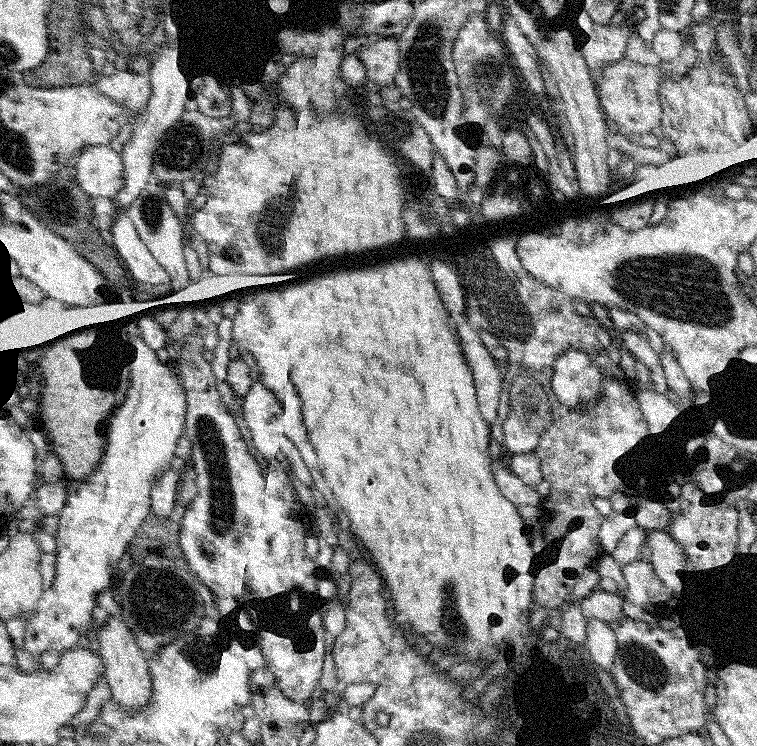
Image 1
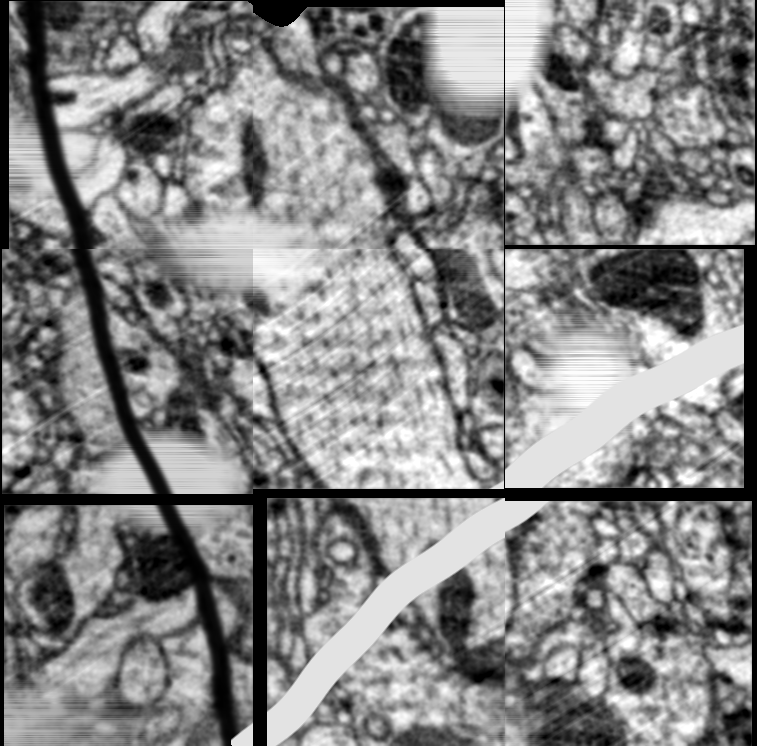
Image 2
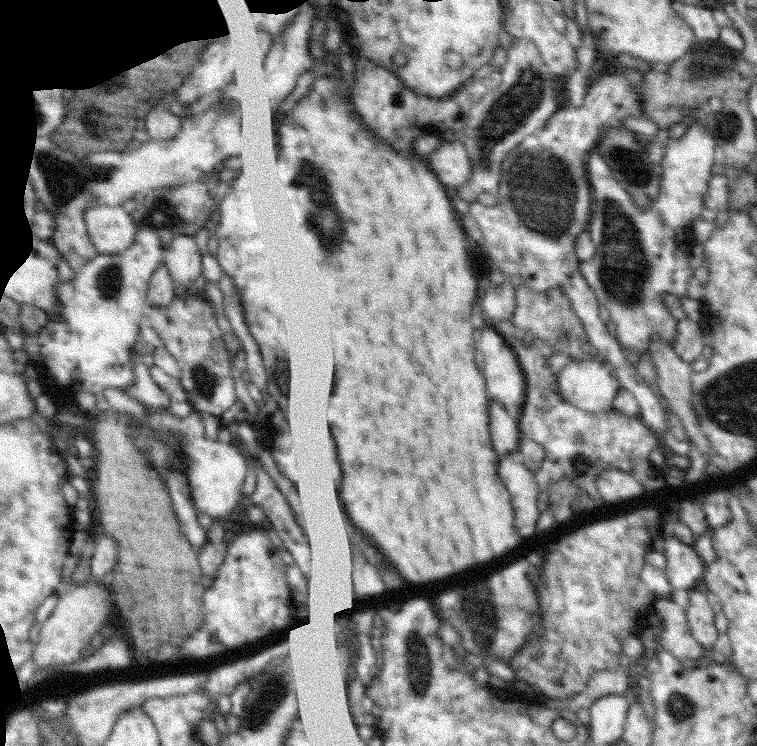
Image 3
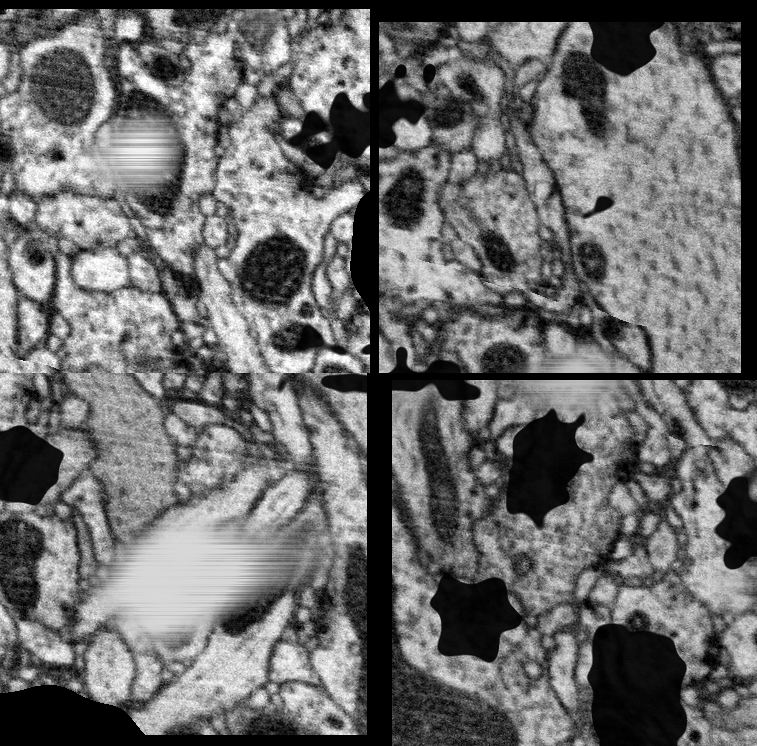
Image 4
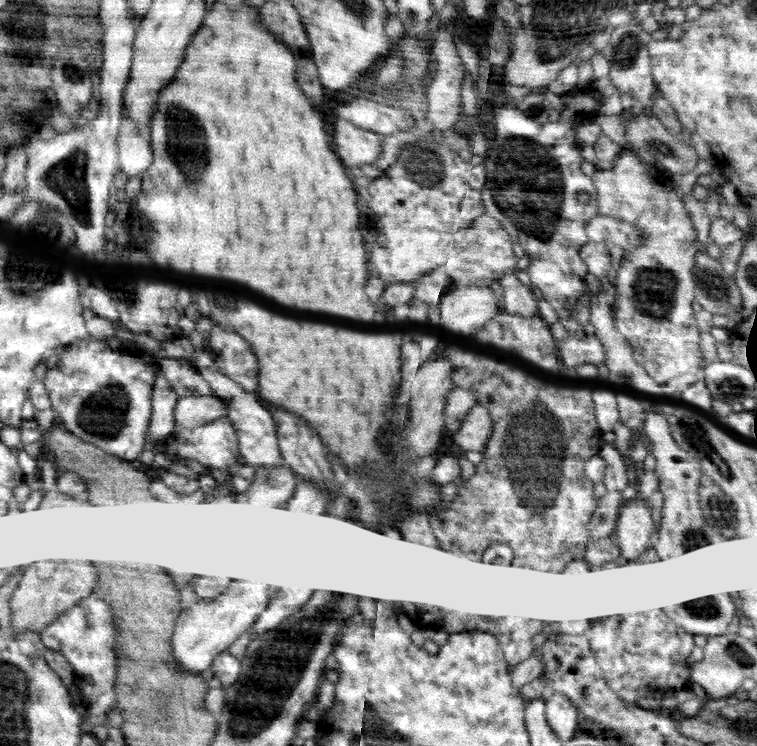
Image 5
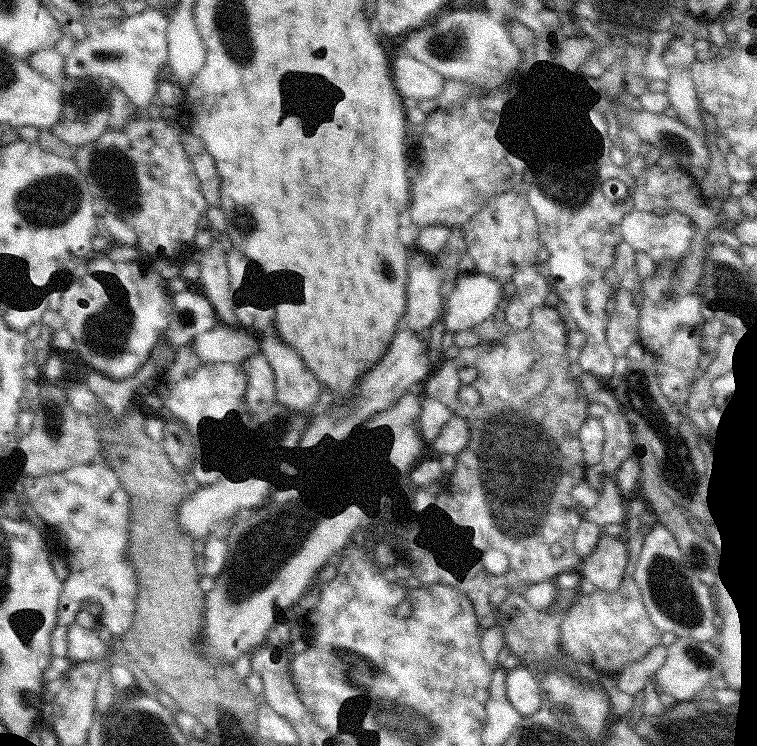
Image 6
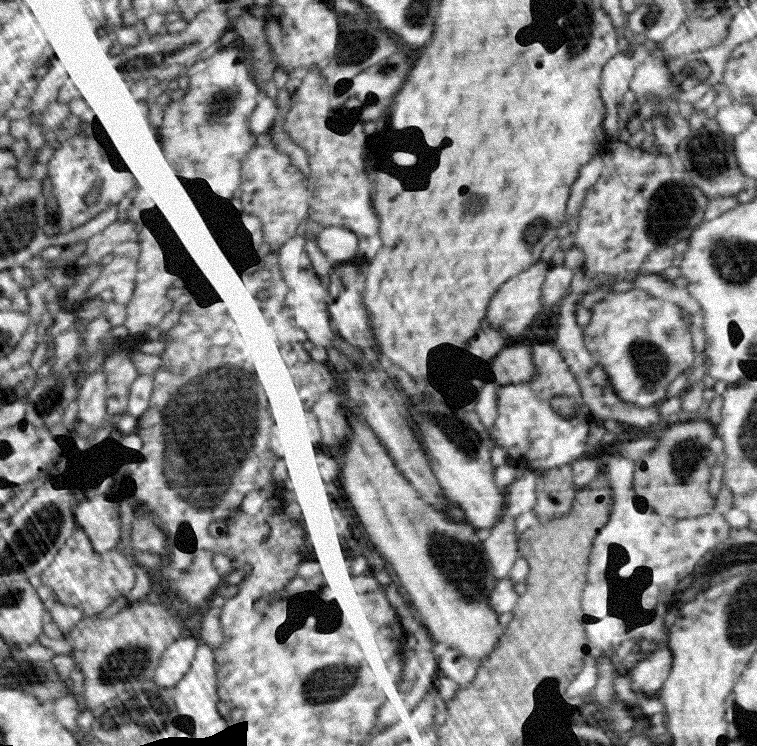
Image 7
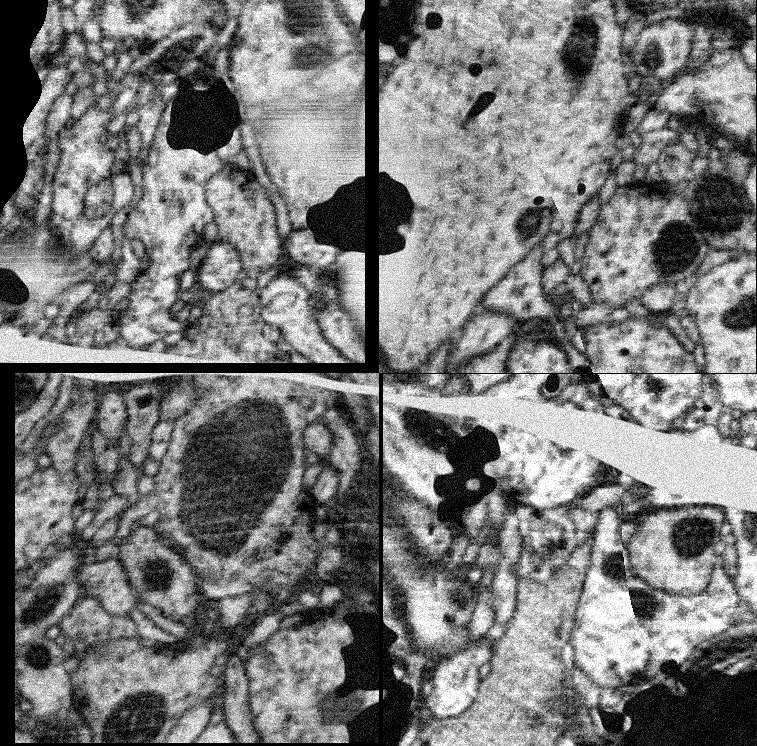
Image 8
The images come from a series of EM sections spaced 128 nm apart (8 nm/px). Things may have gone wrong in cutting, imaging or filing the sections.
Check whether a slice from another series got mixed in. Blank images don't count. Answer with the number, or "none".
none

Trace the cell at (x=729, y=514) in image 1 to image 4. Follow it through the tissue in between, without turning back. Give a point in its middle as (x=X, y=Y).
(x=707, y=508)

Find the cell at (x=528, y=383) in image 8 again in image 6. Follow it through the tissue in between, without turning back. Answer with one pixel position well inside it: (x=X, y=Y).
(x=210, y=398)

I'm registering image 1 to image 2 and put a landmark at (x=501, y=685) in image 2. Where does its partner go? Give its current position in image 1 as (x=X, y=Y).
(x=492, y=658)

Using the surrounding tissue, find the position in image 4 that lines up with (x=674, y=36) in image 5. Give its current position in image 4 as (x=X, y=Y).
(x=310, y=36)

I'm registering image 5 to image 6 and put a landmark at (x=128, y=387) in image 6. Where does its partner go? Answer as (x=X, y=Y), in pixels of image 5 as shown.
(x=126, y=457)

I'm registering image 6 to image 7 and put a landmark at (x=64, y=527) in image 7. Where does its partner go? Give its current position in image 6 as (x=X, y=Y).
(x=644, y=581)

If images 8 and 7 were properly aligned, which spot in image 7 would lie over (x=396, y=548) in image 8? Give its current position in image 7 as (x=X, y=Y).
(x=406, y=519)

